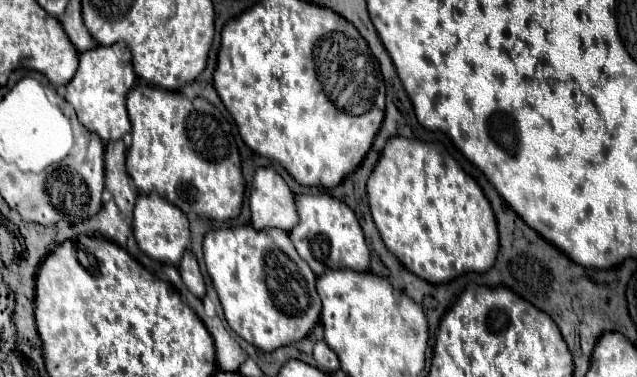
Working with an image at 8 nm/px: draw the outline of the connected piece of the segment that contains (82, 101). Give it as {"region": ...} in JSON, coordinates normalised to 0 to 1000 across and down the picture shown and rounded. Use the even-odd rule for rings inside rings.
{"region":[[[181,114],[171,125],[149,125],[124,146],[124,183],[105,225],[102,263],[118,284],[124,321],[146,353],[152,353],[165,379],[184,374],[206,347],[206,321],[199,310],[196,263],[212,225],[212,188],[206,167],[206,135],[196,114]]]}

